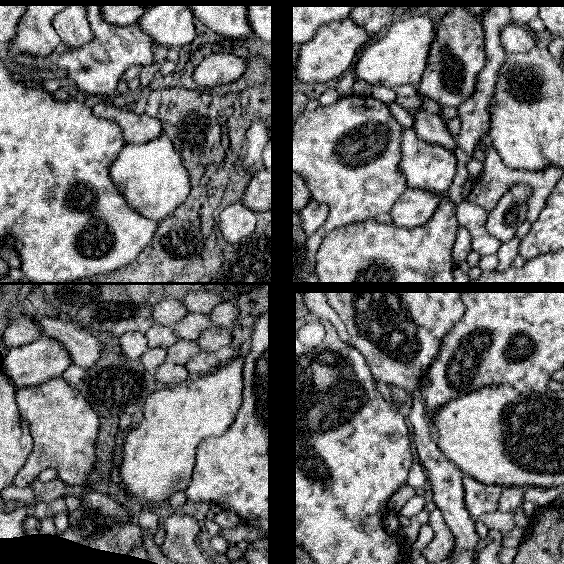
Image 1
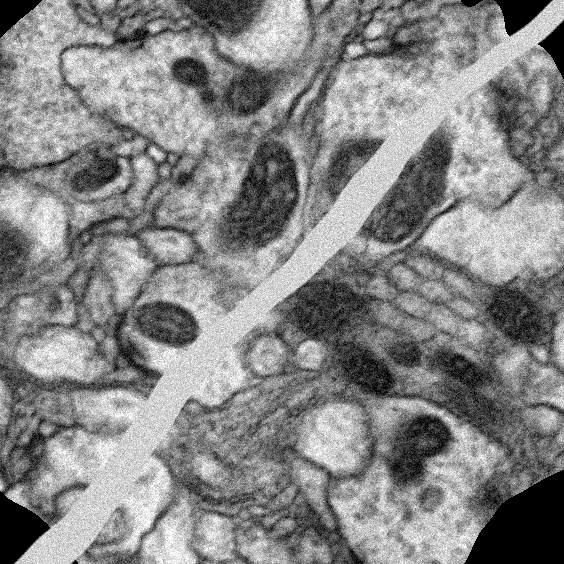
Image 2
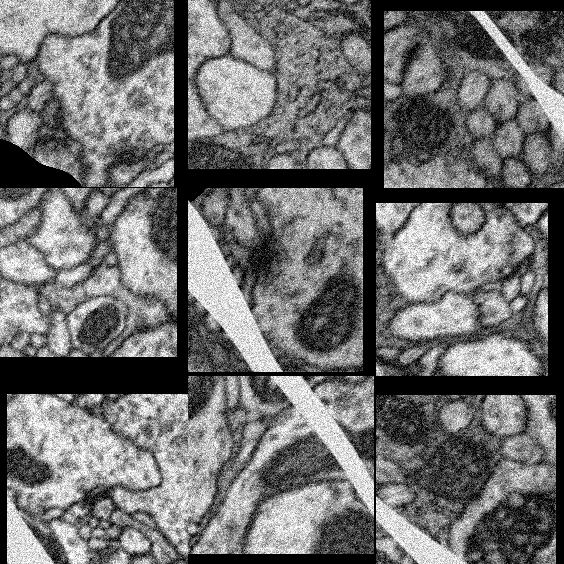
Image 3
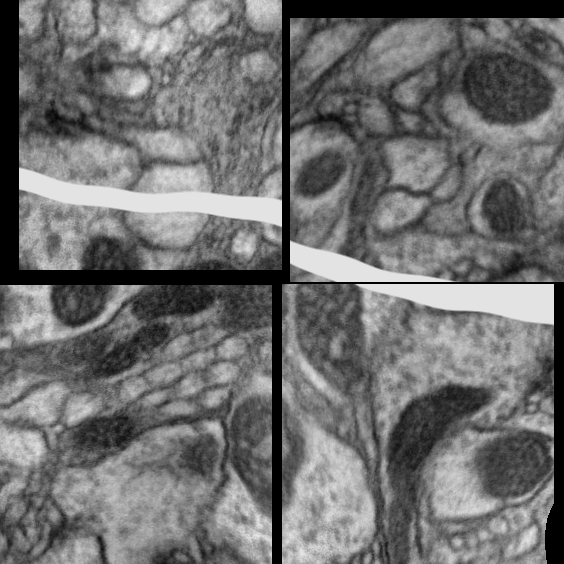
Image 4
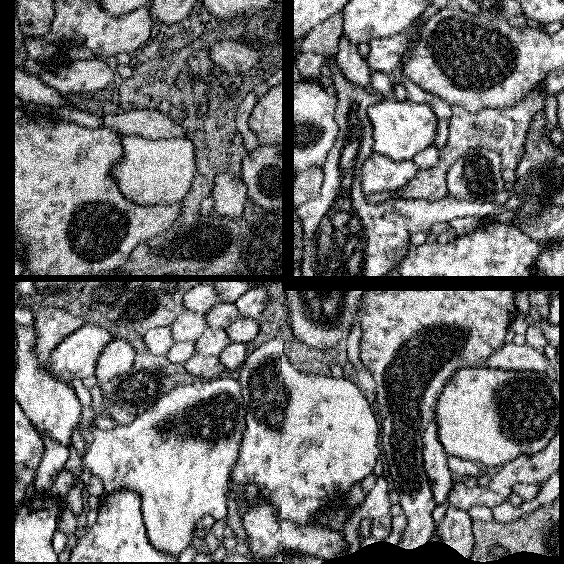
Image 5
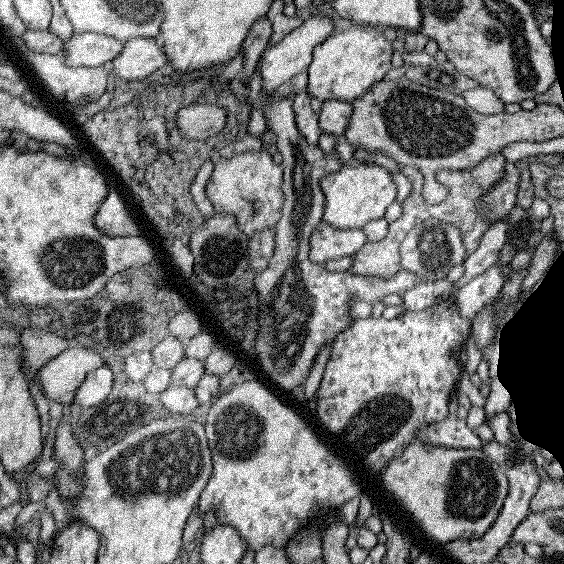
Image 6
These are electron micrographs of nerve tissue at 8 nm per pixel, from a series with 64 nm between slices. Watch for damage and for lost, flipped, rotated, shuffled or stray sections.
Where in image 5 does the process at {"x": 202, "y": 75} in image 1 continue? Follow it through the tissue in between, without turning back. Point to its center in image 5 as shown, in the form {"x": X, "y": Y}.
{"x": 234, "y": 56}

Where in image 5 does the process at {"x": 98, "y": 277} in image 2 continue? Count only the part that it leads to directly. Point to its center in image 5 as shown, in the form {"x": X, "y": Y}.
{"x": 354, "y": 67}

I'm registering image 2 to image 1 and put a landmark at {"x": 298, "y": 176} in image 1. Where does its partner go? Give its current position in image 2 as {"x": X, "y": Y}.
{"x": 253, "y": 363}

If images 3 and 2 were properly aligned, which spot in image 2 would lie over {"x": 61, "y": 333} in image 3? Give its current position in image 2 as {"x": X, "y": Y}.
{"x": 136, "y": 173}

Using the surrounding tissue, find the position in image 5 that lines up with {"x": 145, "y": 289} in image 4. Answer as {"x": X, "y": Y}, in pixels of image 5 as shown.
{"x": 157, "y": 232}

